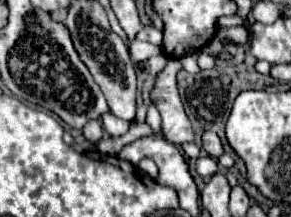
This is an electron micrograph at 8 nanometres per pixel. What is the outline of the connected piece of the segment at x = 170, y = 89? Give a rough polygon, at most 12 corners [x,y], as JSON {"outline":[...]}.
{"outline":[[179,63],[157,77],[153,99],[169,143],[193,141],[193,129],[177,93]]}

